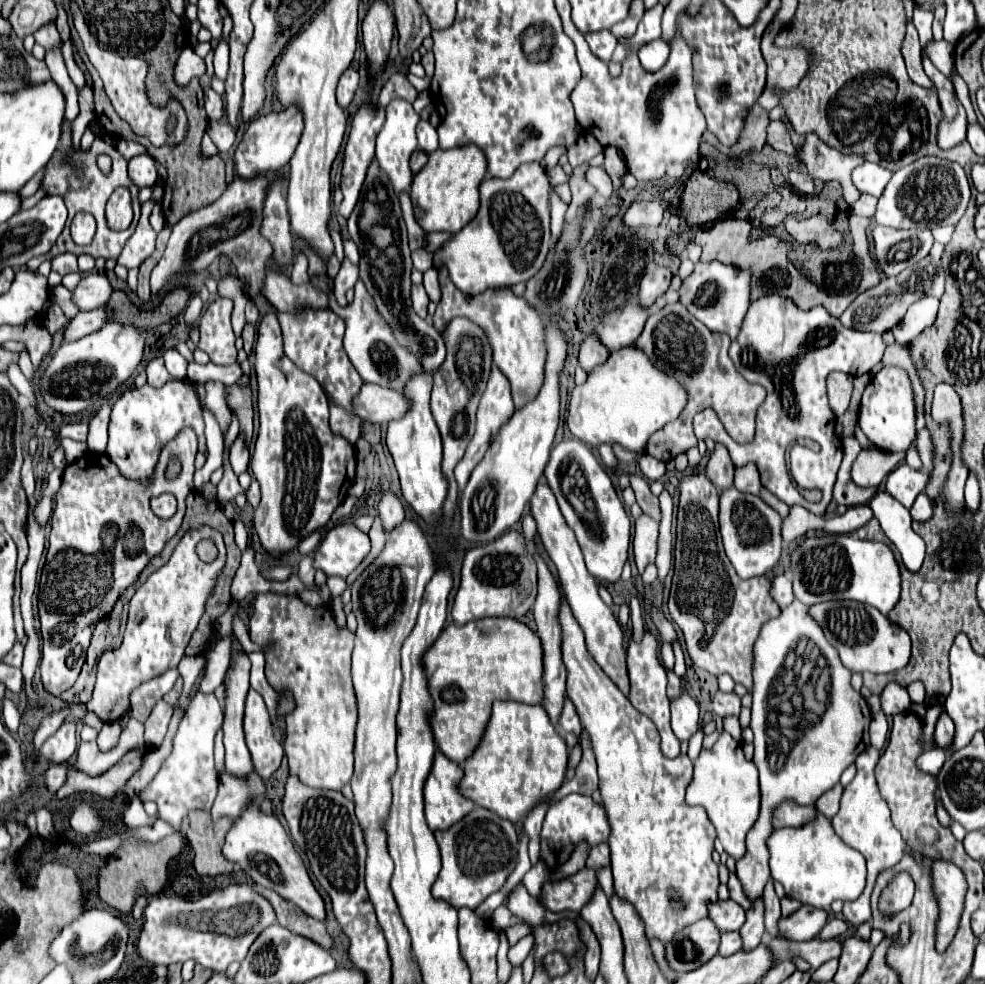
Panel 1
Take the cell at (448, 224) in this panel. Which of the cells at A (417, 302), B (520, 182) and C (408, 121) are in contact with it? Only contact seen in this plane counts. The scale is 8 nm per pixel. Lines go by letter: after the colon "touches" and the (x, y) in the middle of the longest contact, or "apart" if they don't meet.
A: apart
B: touches (478, 208)
C: touches (411, 183)

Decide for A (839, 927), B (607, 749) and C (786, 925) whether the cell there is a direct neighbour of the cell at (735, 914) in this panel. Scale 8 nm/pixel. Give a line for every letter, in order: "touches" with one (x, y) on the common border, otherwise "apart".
A: apart
B: touches (709, 905)
C: apart

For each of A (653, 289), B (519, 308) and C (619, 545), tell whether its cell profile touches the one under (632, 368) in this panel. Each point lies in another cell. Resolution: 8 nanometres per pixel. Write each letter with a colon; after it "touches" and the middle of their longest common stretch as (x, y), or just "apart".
A: apart
B: apart
C: touches (585, 442)

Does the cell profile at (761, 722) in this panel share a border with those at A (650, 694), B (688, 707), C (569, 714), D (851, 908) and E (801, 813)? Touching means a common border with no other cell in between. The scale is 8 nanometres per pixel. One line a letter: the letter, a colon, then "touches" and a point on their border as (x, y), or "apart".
A: apart
B: apart
C: apart
D: touches (860, 752)
E: touches (782, 803)

